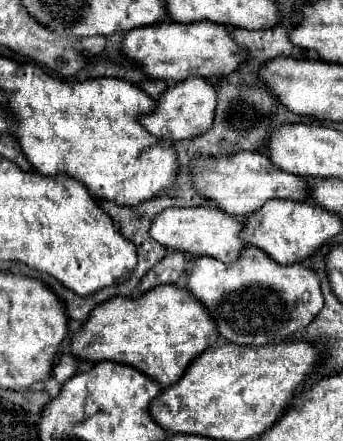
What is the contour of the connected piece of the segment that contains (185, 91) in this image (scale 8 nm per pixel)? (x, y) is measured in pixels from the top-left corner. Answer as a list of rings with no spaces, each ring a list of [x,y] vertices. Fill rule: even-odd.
[[[188,78],[184,82],[178,82],[174,88],[166,90],[164,96],[158,100],[158,110],[154,110],[148,116],[142,116],[142,126],[164,140],[186,140],[186,138],[196,138],[202,136],[210,130],[210,126],[214,124],[214,110],[218,104],[218,94],[216,94],[216,86],[210,84],[204,78]]]

